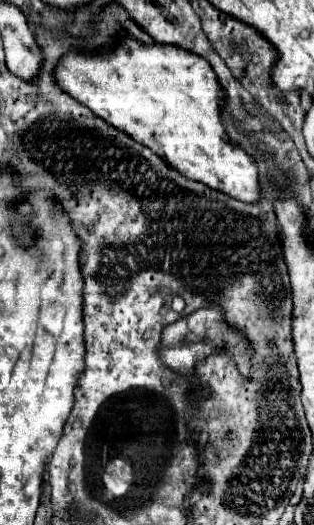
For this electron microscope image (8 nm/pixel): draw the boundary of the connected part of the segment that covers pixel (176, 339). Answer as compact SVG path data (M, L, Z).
M199 309L191 315L181 315L175 323L167 325L163 329L163 341L161 341L161 357L167 367L175 369L177 373L189 373L199 359L205 359L209 353L213 353L215 347L229 347L233 351L233 357L237 361L237 367L243 375L249 373L249 353L247 345L243 343L243 337L237 335L221 317L221 309Z

